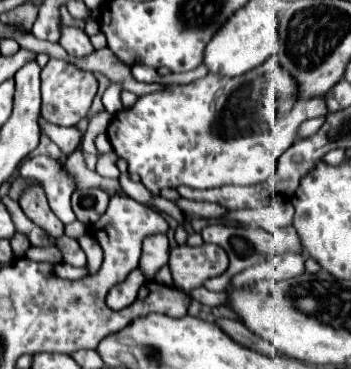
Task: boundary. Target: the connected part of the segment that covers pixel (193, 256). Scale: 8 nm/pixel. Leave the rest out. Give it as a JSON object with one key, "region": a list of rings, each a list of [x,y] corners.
{"region":[[[204,243],[200,247],[174,247],[170,249],[170,269],[174,285],[182,291],[200,287],[206,279],[222,275],[228,267],[228,255],[218,247]]]}

